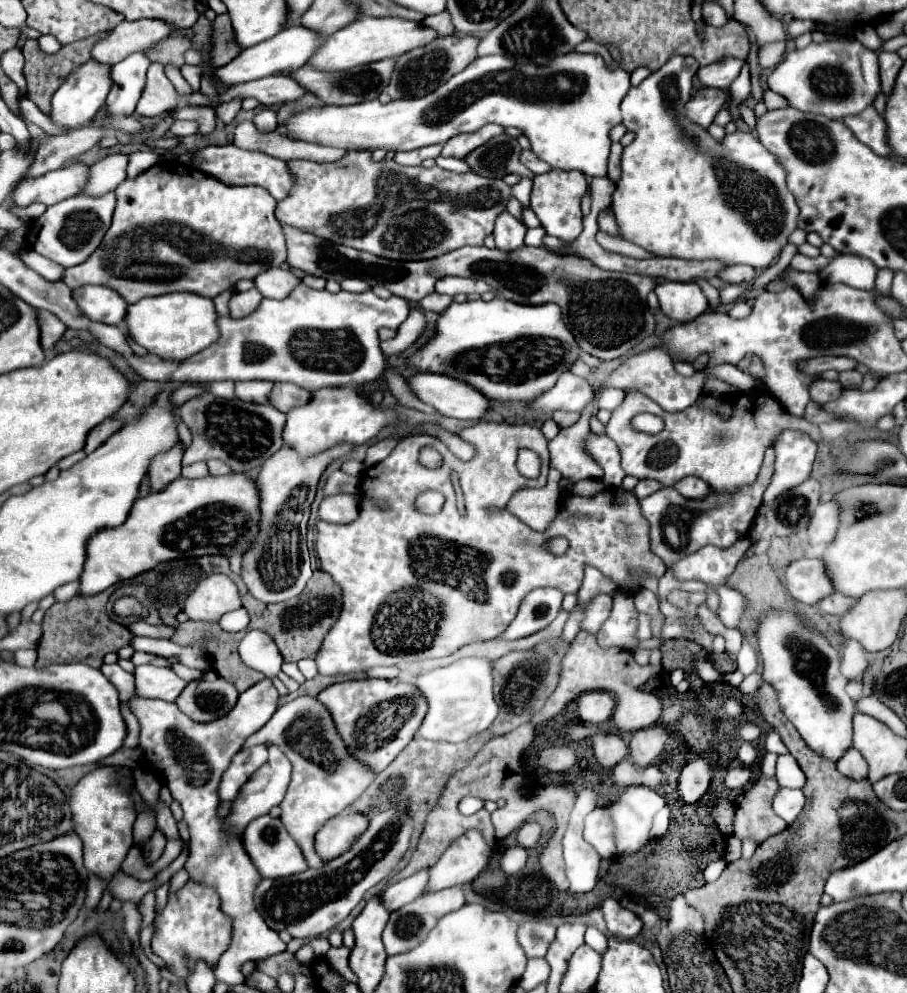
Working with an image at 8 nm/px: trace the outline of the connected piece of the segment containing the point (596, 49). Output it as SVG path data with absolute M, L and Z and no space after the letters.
M585 40L582 43L580 43L579 45L577 45L575 50L580 53L591 52L591 53L600 54L603 57L603 59L605 60L607 66L610 69L613 68L613 59L612 59L611 55L609 54L608 50L606 49L606 47L603 45L595 43L594 41L591 41L591 40Z

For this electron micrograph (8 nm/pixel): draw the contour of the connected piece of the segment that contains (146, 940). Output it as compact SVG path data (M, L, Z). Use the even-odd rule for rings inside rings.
M152 922L147 927L143 927L141 931L141 945L143 945L143 951L145 951L145 955L155 963L155 965L159 965L161 969L165 969L167 965L165 965L165 961L161 961L161 957L157 957L155 953L153 953L151 949L151 939L155 932L155 924Z

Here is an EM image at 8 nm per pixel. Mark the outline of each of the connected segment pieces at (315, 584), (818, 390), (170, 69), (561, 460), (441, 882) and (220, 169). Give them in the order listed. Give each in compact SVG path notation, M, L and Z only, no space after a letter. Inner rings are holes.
M321 569L313 571L313 577L309 579L309 585L303 589L301 597L289 599L285 603L275 603L275 605L265 605L253 599L249 593L243 593L241 599L243 599L243 607L249 611L249 617L251 617L247 631L261 629L267 635L271 635L271 639L277 643L285 661L299 661L305 657L313 659L323 637L333 627L333 621L337 621L343 607L341 587L333 581L329 573Z
M815 379L809 385L809 393L811 393L811 401L817 403L825 403L825 401L833 401L841 395L843 385L839 381L823 381L823 379Z
M167 65L165 67L165 74L179 94L189 95L193 92L193 89L184 79L178 67L175 67L173 65Z
M595 399L581 411L581 419L575 425L561 429L549 445L551 467L561 471L561 475L571 483L585 477L601 477L601 467L597 467L589 453L583 451L583 441L590 431L589 421L595 411L594 402Z
M469 831L443 853L443 857L429 867L427 893L441 891L455 885L465 885L473 881L487 865L491 857L491 847L485 845L479 831Z
M223 145L223 147L205 147L197 151L197 165L201 171L217 177L225 185L259 185L267 189L277 201L283 201L291 195L291 189L295 187L295 177L289 171L287 161L271 157L261 151L245 151L235 145Z

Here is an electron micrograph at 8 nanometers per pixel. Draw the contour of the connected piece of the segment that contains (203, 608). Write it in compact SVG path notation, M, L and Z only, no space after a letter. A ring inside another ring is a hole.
M224 574L201 577L183 603L183 613L193 621L219 621L223 613L239 609L237 585Z

